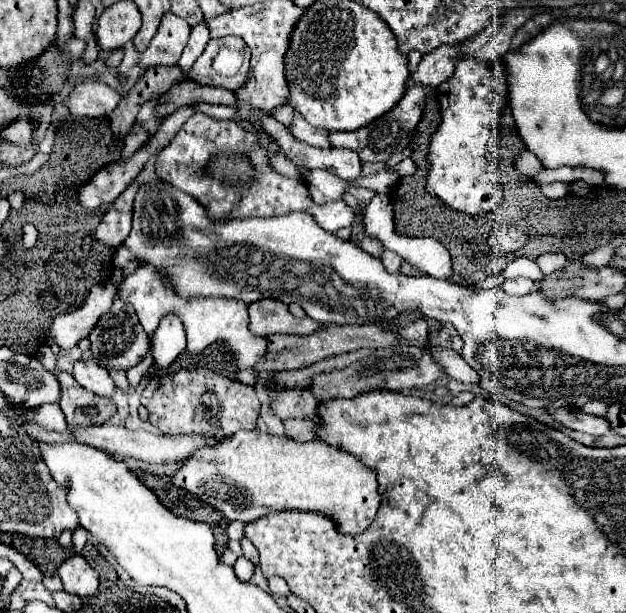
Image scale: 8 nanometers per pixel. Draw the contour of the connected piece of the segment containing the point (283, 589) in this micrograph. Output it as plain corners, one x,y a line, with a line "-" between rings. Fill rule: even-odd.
271,577
269,579
269,591
275,595
275,597
287,597
291,591
289,591
289,585
281,579
281,577

